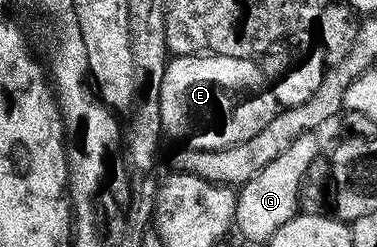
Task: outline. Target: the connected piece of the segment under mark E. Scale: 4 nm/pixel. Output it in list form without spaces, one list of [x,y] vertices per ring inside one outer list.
[[[183,55],[171,58],[162,82],[162,126],[165,134],[183,139],[187,148],[195,151],[227,151],[229,147],[252,141],[278,114],[271,84],[265,70],[253,59],[237,59],[223,55]]]

